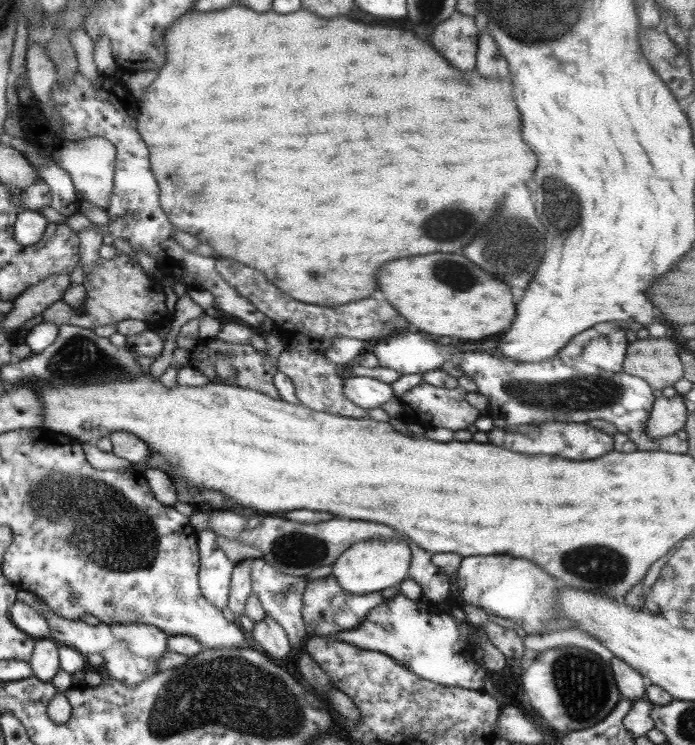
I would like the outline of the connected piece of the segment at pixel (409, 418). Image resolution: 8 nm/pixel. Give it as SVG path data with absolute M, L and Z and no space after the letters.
M420 381L416 386L403 393L399 398L400 406L403 409L402 420L405 423L414 422L421 428L447 428L447 430L465 430L471 426L479 416L478 410L471 406L466 400L465 390L457 386L453 389L435 387Z

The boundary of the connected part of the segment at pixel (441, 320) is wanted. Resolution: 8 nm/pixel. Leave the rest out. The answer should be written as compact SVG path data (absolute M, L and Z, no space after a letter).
M433 252L427 256L413 256L403 260L393 260L377 272L379 290L387 296L387 302L417 330L431 336L453 336L459 340L481 340L491 334L501 334L510 326L511 318L515 316L515 304L509 288L485 274L479 266L471 264L461 254L441 254Z

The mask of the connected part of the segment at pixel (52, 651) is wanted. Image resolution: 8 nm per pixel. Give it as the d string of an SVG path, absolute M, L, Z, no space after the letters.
M35 639L31 656L29 656L29 667L31 674L41 682L50 682L59 670L58 643L47 639Z

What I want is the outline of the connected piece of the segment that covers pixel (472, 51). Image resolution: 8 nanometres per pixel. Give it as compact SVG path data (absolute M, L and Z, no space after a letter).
M455 11L442 24L435 25L431 44L439 54L443 52L451 66L471 70L476 64L478 36L474 18Z

